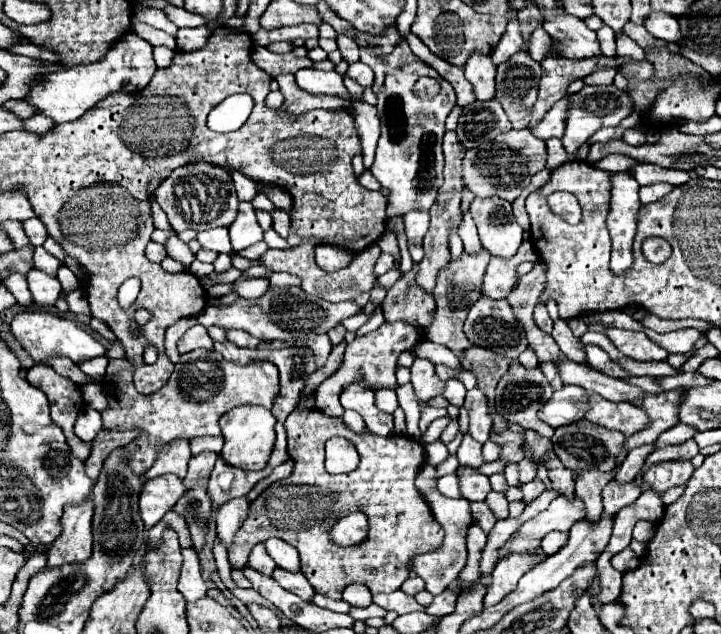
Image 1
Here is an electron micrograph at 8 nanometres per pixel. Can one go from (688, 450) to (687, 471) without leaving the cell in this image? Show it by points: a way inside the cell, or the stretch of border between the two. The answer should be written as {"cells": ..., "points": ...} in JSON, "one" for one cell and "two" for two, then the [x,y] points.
{"cells":"two","points":[[642,482],[643,475],[650,468],[652,468],[652,466],[655,463],[672,460],[691,460]]}

